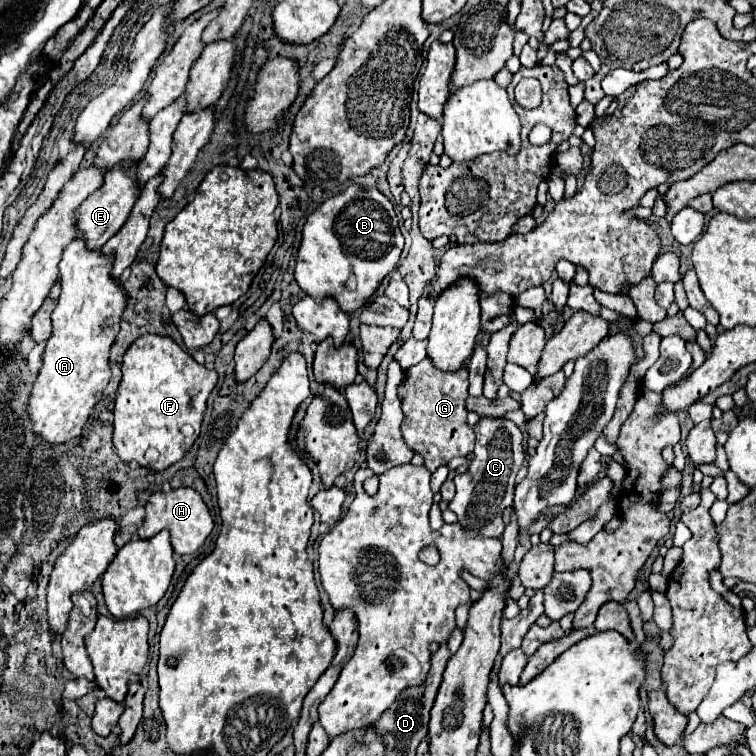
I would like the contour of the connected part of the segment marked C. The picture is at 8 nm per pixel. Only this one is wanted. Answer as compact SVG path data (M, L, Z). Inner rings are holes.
M482 417L474 425L474 431L476 431L474 459L468 467L468 475L454 477L456 495L448 507L458 515L458 521L462 523L468 535L500 537L504 531L502 509L512 505L516 473L524 465L522 431L518 429L516 423L504 417Z

